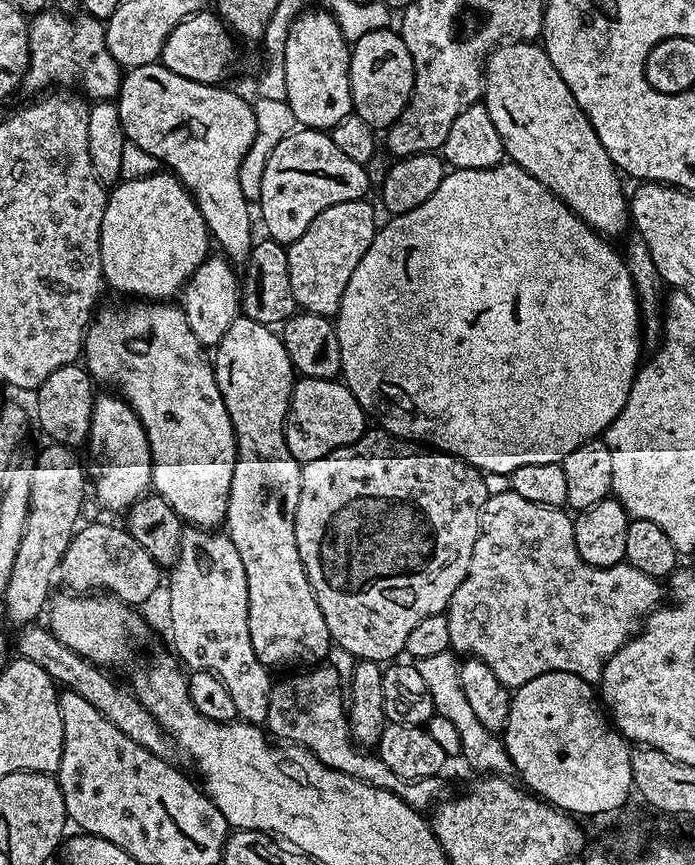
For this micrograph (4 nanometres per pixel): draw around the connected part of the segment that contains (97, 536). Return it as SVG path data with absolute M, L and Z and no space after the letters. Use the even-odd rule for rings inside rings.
M88 524L77 531L72 537L70 546L66 546L66 554L62 558L58 569L58 580L65 584L67 591L72 594L107 594L117 596L123 604L141 606L156 591L162 588L162 568L156 564L154 558L146 552L145 547L131 536L127 527L115 528L112 524Z

